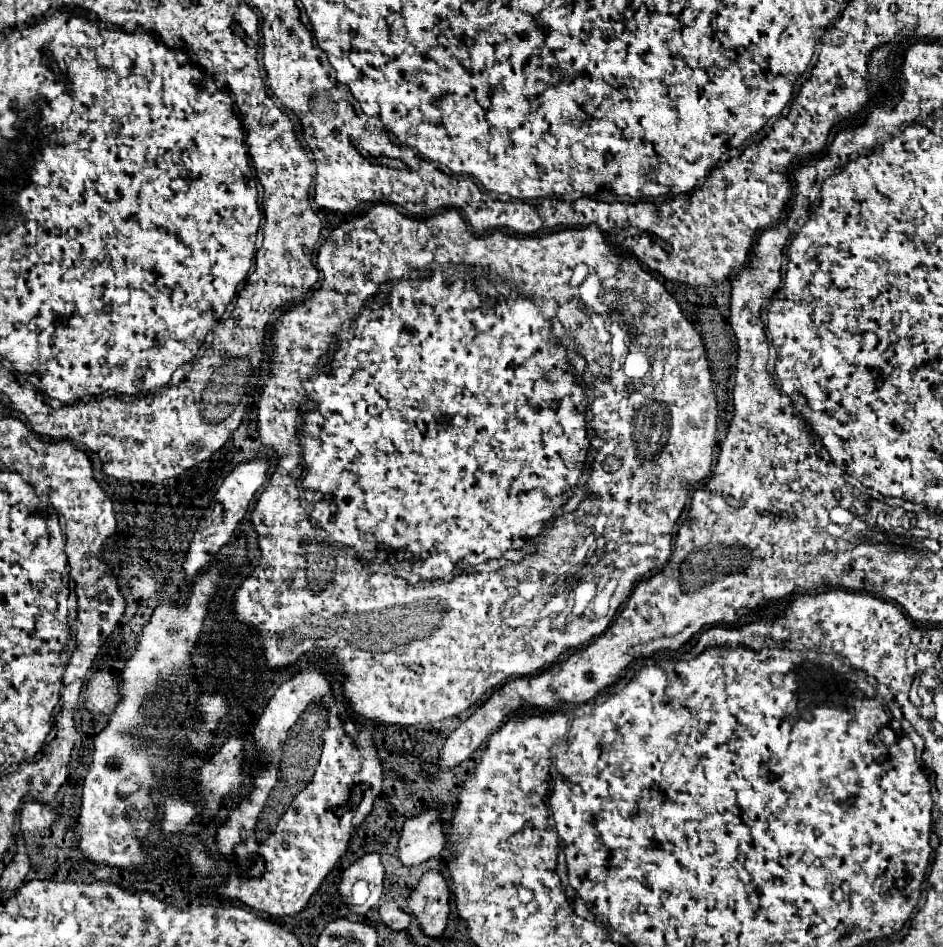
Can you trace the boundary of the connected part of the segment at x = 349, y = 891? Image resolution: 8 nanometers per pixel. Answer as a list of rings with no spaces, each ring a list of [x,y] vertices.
[[[366,853],[352,863],[340,881],[344,903],[358,915],[366,915],[384,893],[384,865],[378,853]]]

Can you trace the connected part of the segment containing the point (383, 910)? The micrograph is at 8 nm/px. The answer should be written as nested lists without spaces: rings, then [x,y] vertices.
[[[394,899],[384,901],[378,911],[380,911],[380,919],[382,919],[388,927],[392,927],[392,929],[396,929],[396,931],[406,929],[406,927],[410,925],[410,921],[412,921],[412,915],[406,913],[404,909],[400,909]]]

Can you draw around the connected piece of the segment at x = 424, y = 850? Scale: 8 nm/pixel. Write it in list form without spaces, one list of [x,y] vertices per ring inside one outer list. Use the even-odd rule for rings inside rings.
[[[426,809],[424,813],[406,819],[398,845],[398,857],[404,865],[420,865],[442,853],[446,835],[440,815],[440,809]]]

